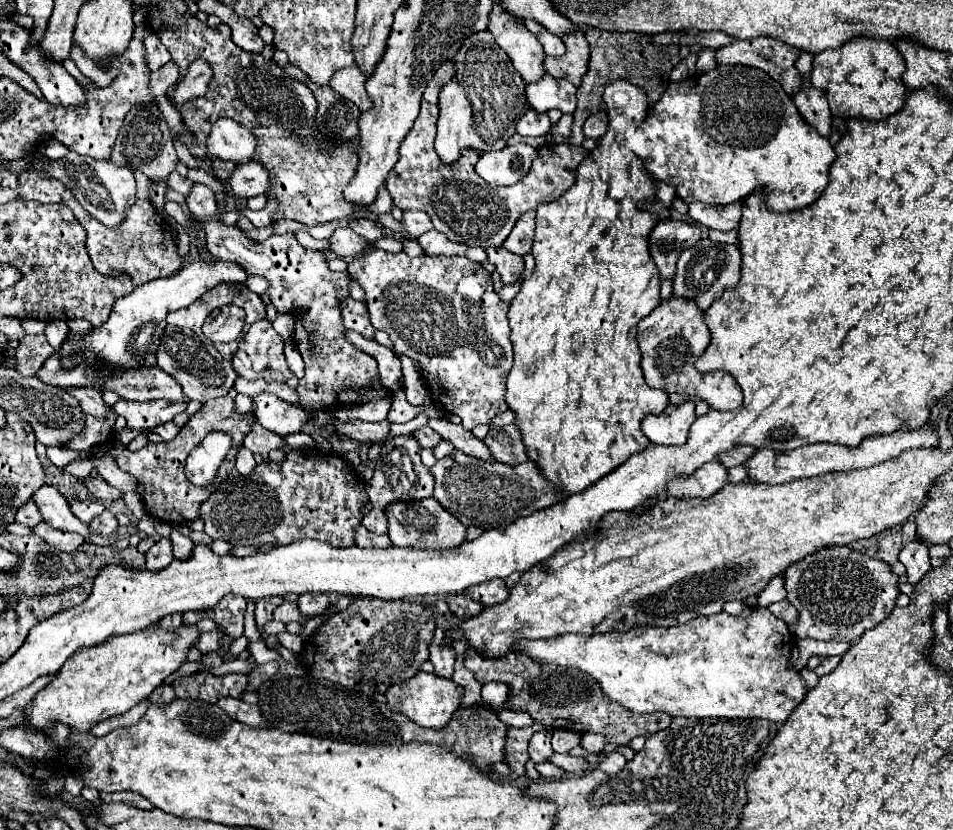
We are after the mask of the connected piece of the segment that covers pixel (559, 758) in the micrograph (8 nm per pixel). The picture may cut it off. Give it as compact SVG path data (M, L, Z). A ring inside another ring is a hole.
M554 752L548 762L556 764L556 766L562 768L564 772L576 774L576 776L578 776L578 774L586 774L586 772L592 770L584 758L574 758L574 756L570 756L570 754L556 754L556 752Z

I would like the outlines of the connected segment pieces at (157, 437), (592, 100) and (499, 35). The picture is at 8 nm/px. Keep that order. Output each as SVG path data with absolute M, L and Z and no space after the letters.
M168 422L168 424L162 424L154 430L150 430L148 438L150 438L150 442L170 442L176 438L178 432L180 432L180 428L174 422Z
M586 28L586 40L590 42L590 70L586 78L582 80L582 86L576 92L576 112L574 112L574 124L572 124L572 136L568 138L570 144L580 146L584 142L582 126L590 114L596 114L602 108L602 94L604 86L608 86L614 80L628 80L630 84L642 88L646 92L648 104L654 106L666 86L670 84L670 72L680 62L678 44L656 44L652 42L652 36L648 34L614 34L606 30L594 30Z
M494 6L488 30L494 34L498 46L508 54L516 72L524 78L526 84L538 82L546 74L542 66L544 50L534 34L524 30L524 22L504 14L498 6Z

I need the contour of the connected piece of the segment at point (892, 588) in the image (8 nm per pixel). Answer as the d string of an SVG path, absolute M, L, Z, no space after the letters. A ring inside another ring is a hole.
M828 546L784 572L790 604L800 612L798 624L790 626L796 638L856 642L866 630L878 626L894 608L900 594L898 576L882 560L854 552L848 546Z

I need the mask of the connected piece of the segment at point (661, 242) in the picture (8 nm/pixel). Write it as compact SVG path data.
M660 220L650 236L648 236L648 250L650 256L660 272L660 280L670 280L676 270L678 254L700 240L700 228L688 222L664 222Z

